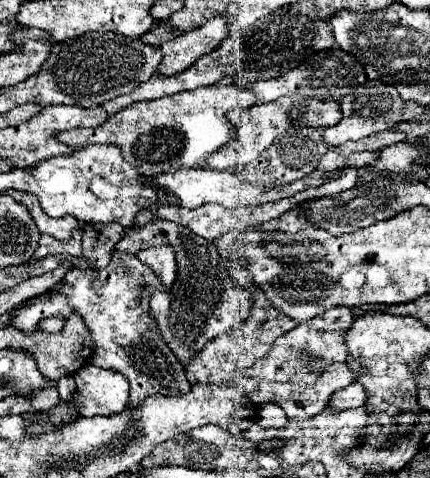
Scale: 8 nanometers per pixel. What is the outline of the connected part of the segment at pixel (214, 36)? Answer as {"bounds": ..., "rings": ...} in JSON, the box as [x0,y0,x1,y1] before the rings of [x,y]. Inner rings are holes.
{"bounds":[158,16,230,76],"rings":[[[216,16],[216,18],[208,20],[204,26],[200,26],[198,30],[190,30],[174,40],[164,42],[162,44],[164,58],[162,58],[162,64],[158,66],[158,74],[174,76],[174,74],[184,72],[200,56],[216,50],[228,34],[230,34],[230,26],[228,26],[226,18]],[[208,26],[218,26],[218,32]]]}

